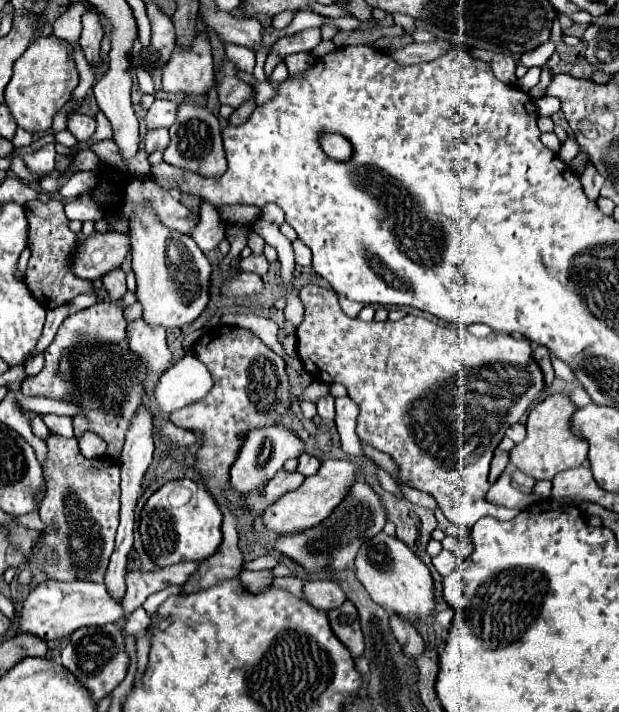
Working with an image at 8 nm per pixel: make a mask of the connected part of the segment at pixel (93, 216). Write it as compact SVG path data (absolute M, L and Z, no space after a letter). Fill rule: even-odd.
M87 193L77 197L75 201L67 203L65 205L65 215L69 219L77 219L77 221L87 221L87 219L99 221L99 219L103 219L103 211L93 203L93 199Z

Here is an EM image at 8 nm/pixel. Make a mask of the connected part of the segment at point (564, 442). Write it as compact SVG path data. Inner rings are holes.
M551 395L537 403L529 417L527 417L527 437L519 445L515 445L509 451L511 463L521 469L525 475L533 479L547 479L553 481L553 477L565 469L579 467L587 459L587 443L573 435L569 429L569 419L575 411L575 405L565 395Z

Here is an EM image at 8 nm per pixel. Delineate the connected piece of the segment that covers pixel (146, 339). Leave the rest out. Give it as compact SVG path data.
M137 317L127 323L127 339L131 351L141 355L151 375L161 375L171 365L171 351L167 349L163 327L147 327L143 317Z

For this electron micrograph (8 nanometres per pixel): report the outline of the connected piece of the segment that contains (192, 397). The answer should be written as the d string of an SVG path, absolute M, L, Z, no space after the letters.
M185 355L169 367L157 381L153 403L161 415L171 415L207 395L213 381L207 367L193 355Z

